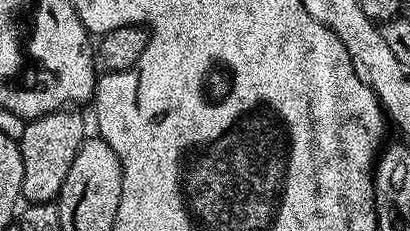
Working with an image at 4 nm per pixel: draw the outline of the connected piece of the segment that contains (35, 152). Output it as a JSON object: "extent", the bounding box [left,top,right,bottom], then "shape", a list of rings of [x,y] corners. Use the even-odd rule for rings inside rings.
{"extent":[19,109,87,203],"shape":[[[72,109],[56,110],[50,114],[44,114],[38,118],[30,118],[23,128],[23,136],[19,139],[21,155],[23,156],[23,184],[21,196],[26,203],[53,202],[61,194],[63,180],[67,180],[67,171],[75,161],[75,152],[85,143],[87,131],[85,122],[77,114],[72,114]]]}

